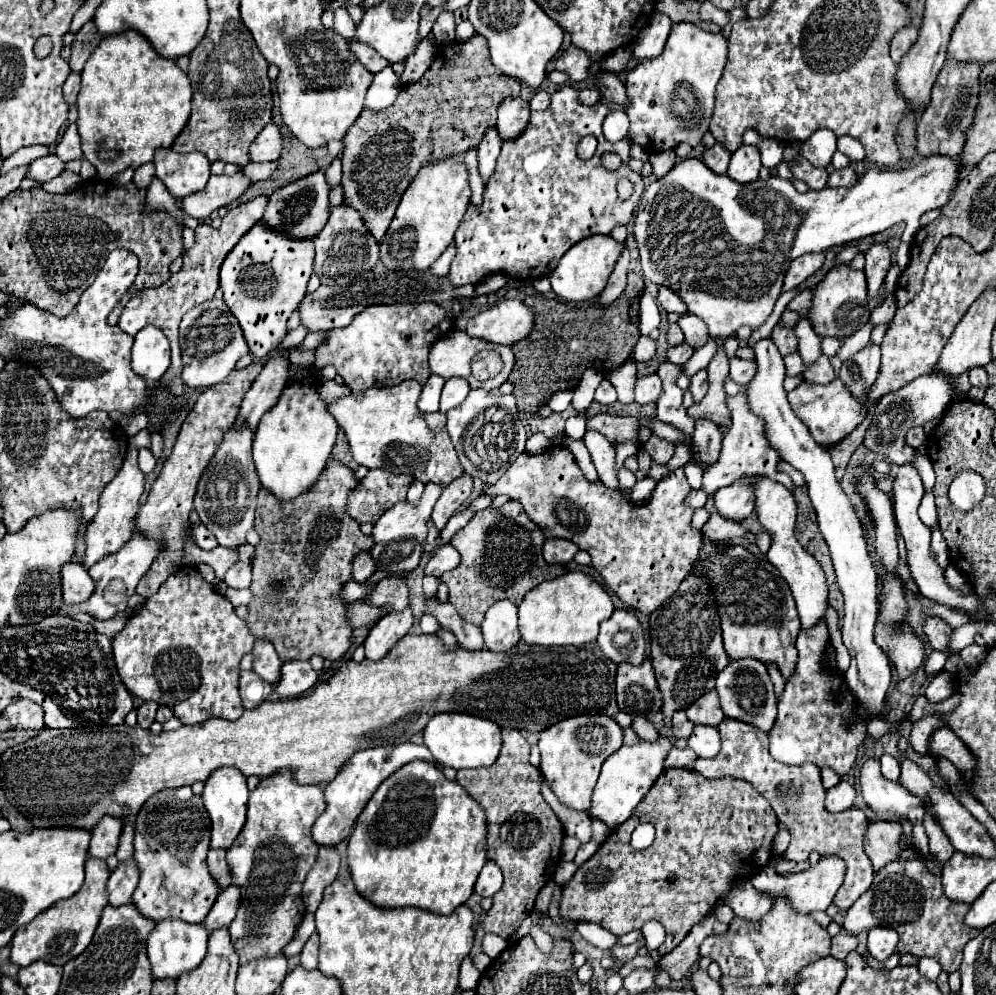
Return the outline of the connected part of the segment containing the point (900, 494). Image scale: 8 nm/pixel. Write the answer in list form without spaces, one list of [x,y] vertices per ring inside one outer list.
[[[900,466],[900,472],[898,476],[894,478],[894,488],[892,488],[892,500],[894,500],[894,514],[896,514],[896,522],[898,522],[898,528],[900,528],[900,534],[904,536],[904,542],[906,542],[906,550],[908,550],[908,566],[910,566],[910,574],[914,578],[914,582],[918,584],[920,588],[920,594],[926,596],[926,598],[932,598],[936,600],[938,604],[944,604],[944,606],[954,606],[954,608],[960,608],[960,610],[966,610],[966,612],[980,612],[980,604],[976,602],[976,596],[970,594],[970,596],[964,596],[956,590],[952,590],[946,580],[944,580],[944,572],[936,566],[934,558],[930,556],[930,528],[918,518],[918,506],[920,506],[920,500],[924,496],[924,488],[922,488],[922,480],[916,472],[914,466]]]

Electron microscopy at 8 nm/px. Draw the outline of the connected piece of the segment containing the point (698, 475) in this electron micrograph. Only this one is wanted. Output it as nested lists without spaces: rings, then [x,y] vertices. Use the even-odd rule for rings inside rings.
[[[686,464],[684,466],[684,470],[686,470],[686,478],[688,478],[688,482],[690,482],[690,486],[692,488],[700,488],[700,482],[702,482],[702,468],[700,466],[696,466],[696,464]]]

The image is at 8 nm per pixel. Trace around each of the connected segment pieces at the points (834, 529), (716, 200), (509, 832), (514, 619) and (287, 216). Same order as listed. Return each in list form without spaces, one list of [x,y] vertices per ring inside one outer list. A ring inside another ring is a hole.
[[[770,338],[758,340],[754,344],[754,354],[756,354],[756,364],[758,364],[756,376],[746,386],[741,386],[728,377],[724,389],[729,397],[736,396],[740,392],[746,394],[748,408],[764,422],[764,434],[766,434],[770,446],[778,452],[780,460],[792,464],[806,480],[812,506],[818,514],[820,532],[830,548],[838,586],[840,586],[840,590],[844,594],[844,602],[846,602],[844,604],[844,622],[842,622],[842,640],[852,656],[852,664],[846,670],[844,678],[846,678],[850,690],[854,692],[854,696],[868,708],[868,712],[872,716],[884,716],[888,712],[888,704],[886,704],[888,660],[886,660],[884,652],[872,640],[876,614],[878,614],[878,598],[876,598],[878,576],[876,576],[874,562],[868,558],[868,550],[866,550],[860,522],[858,522],[854,508],[850,506],[846,494],[842,492],[842,488],[834,476],[834,464],[830,460],[828,450],[814,442],[808,428],[796,418],[796,414],[788,406],[786,390],[782,386],[782,382],[786,378],[786,368],[784,368],[784,360],[782,360],[776,344]]]
[[[686,158],[678,162],[664,178],[652,182],[640,198],[640,206],[634,218],[634,236],[640,250],[640,266],[650,282],[676,292],[688,306],[688,312],[704,320],[710,338],[732,336],[742,326],[750,326],[750,330],[754,332],[772,314],[774,304],[782,292],[786,268],[794,258],[884,232],[898,222],[906,223],[902,242],[911,244],[920,230],[920,216],[932,208],[944,206],[958,180],[958,160],[924,158],[918,164],[910,164],[900,170],[870,168],[856,186],[846,190],[824,188],[818,192],[810,190],[806,194],[800,194],[790,180],[784,180],[780,176],[740,184],[728,176],[712,174],[712,170],[708,170],[708,166],[704,166],[704,162],[698,158]],[[792,214],[796,214],[800,222],[790,240],[788,228]]]
[[[502,728],[502,750],[498,760],[488,766],[488,768],[478,768],[478,770],[458,770],[456,782],[480,804],[480,808],[486,812],[486,854],[488,860],[494,860],[502,874],[504,874],[504,886],[492,896],[494,904],[488,912],[482,916],[482,928],[484,932],[498,934],[504,940],[510,940],[512,934],[518,930],[522,920],[532,912],[534,900],[540,892],[540,888],[552,880],[556,866],[560,862],[560,848],[564,840],[564,826],[560,818],[554,814],[554,810],[548,806],[544,800],[540,788],[542,788],[542,774],[536,766],[528,762],[530,754],[530,744],[524,740],[524,736],[518,730],[512,728]]]
[[[502,600],[496,602],[488,612],[482,622],[482,634],[484,634],[484,644],[492,652],[504,652],[514,648],[520,642],[520,632],[518,632],[518,606]]]
[[[318,170],[314,174],[308,174],[292,184],[286,184],[282,188],[278,188],[270,202],[268,202],[268,208],[264,212],[264,222],[280,232],[286,232],[294,238],[310,238],[310,236],[316,236],[322,228],[324,228],[324,222],[328,220],[328,214],[330,214],[330,202],[328,202],[328,194],[330,194],[330,186],[326,182],[326,176],[324,176],[324,170]]]

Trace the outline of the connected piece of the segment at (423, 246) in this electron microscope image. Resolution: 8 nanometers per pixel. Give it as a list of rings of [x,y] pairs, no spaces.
[[[462,156],[424,164],[398,204],[388,234],[380,244],[380,260],[390,270],[428,270],[452,242],[468,202],[470,186]]]

